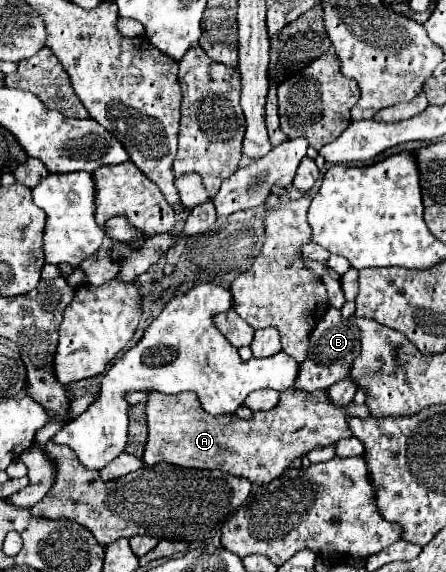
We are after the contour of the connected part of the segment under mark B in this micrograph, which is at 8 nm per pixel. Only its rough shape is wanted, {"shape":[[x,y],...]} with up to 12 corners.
{"shape":[[328,309],[310,335],[292,389],[346,379],[360,331]]}

